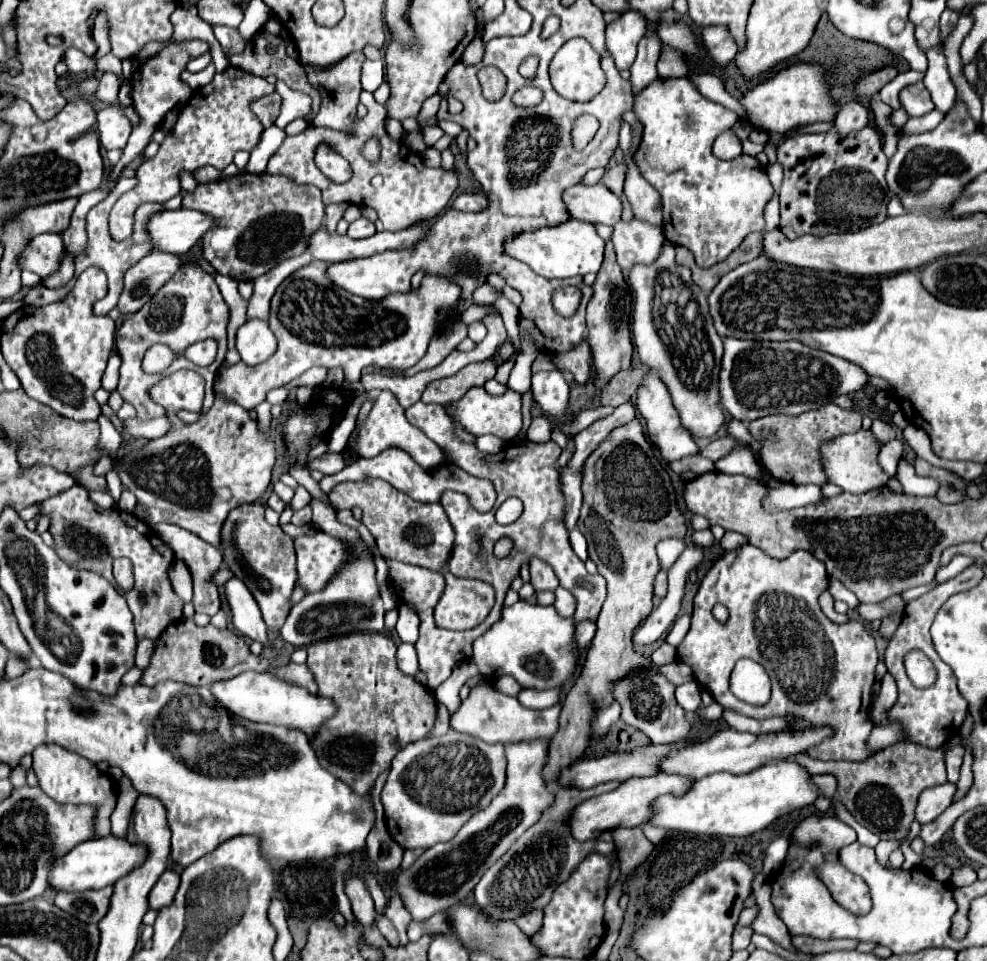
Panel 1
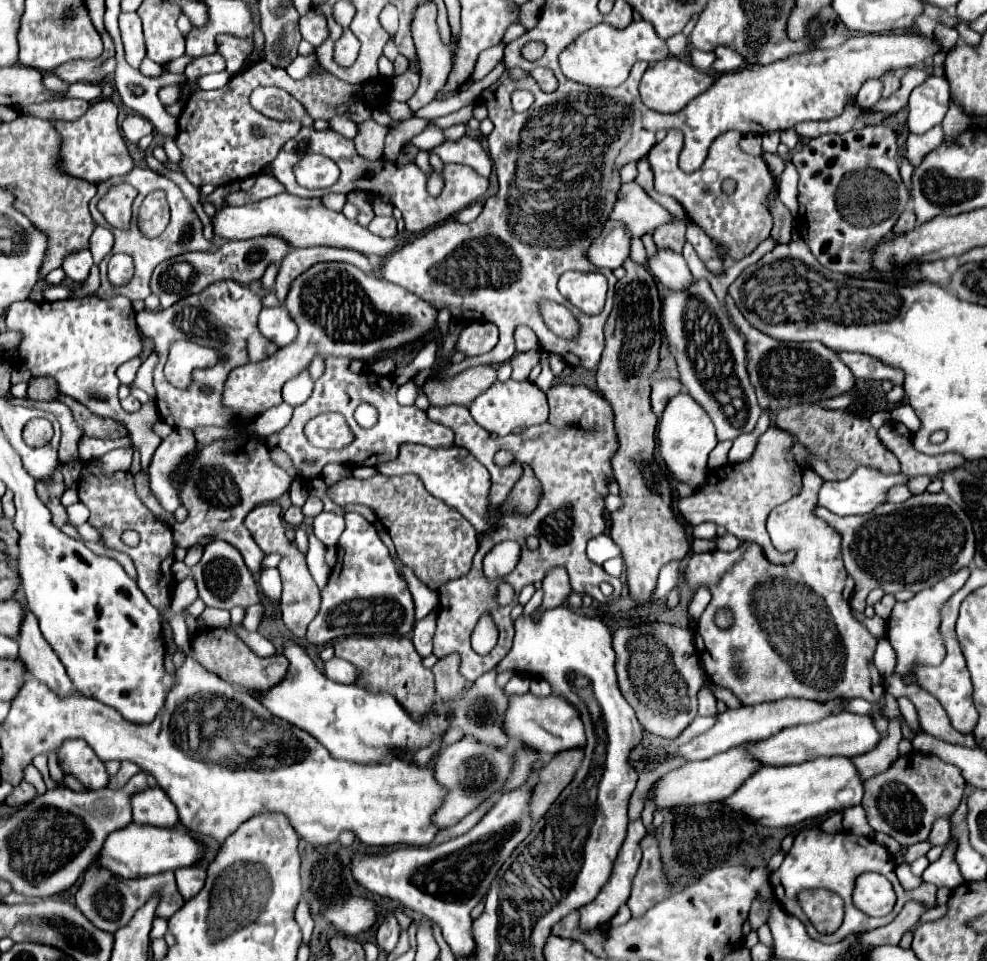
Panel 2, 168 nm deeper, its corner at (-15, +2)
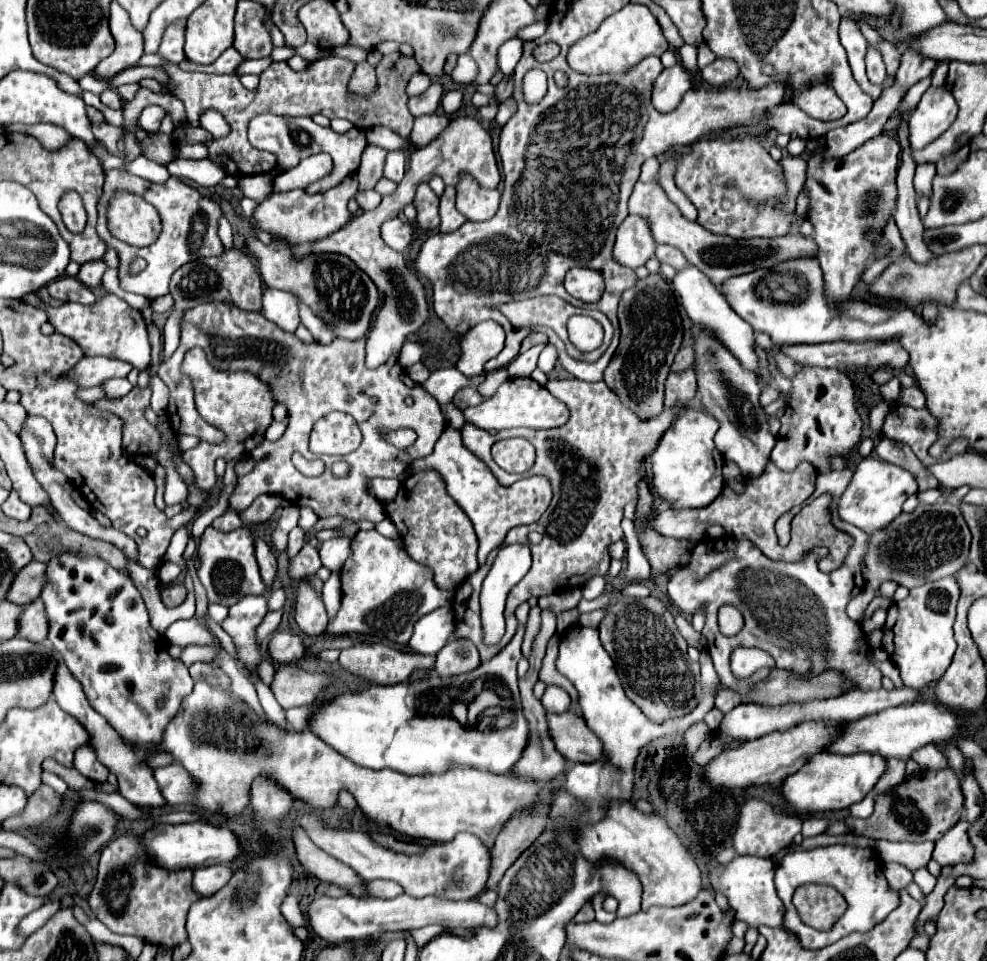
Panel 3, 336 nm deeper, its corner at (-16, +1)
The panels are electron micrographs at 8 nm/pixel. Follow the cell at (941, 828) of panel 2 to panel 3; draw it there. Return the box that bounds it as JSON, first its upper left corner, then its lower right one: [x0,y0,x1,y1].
[878,841,934,871]

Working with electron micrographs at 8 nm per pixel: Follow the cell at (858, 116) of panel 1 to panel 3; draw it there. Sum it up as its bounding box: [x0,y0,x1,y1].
[866,47,886,83]

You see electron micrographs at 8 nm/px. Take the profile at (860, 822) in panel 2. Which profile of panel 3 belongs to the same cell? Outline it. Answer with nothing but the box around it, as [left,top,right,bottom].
[850,795,874,819]

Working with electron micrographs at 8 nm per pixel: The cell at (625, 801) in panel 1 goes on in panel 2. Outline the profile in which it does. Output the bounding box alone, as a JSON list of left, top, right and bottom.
[645,744,759,810]

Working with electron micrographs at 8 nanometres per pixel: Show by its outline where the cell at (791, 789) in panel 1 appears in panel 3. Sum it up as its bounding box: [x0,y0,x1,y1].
[780,753,886,813]

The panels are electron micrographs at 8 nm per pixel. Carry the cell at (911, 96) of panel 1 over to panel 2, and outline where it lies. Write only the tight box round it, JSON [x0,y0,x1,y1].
[909,76,949,134]

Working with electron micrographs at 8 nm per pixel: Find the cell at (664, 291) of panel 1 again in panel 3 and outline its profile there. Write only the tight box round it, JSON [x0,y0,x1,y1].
[692,327,776,479]

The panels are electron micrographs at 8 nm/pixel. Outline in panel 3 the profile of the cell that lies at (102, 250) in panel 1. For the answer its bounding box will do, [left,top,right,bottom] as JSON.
[96,169,222,301]

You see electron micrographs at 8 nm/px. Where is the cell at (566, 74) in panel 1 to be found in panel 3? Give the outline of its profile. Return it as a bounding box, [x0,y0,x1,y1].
[568,3,668,73]

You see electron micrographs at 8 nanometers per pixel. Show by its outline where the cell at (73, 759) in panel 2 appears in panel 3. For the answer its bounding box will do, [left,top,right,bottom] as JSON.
[74,745,108,783]

